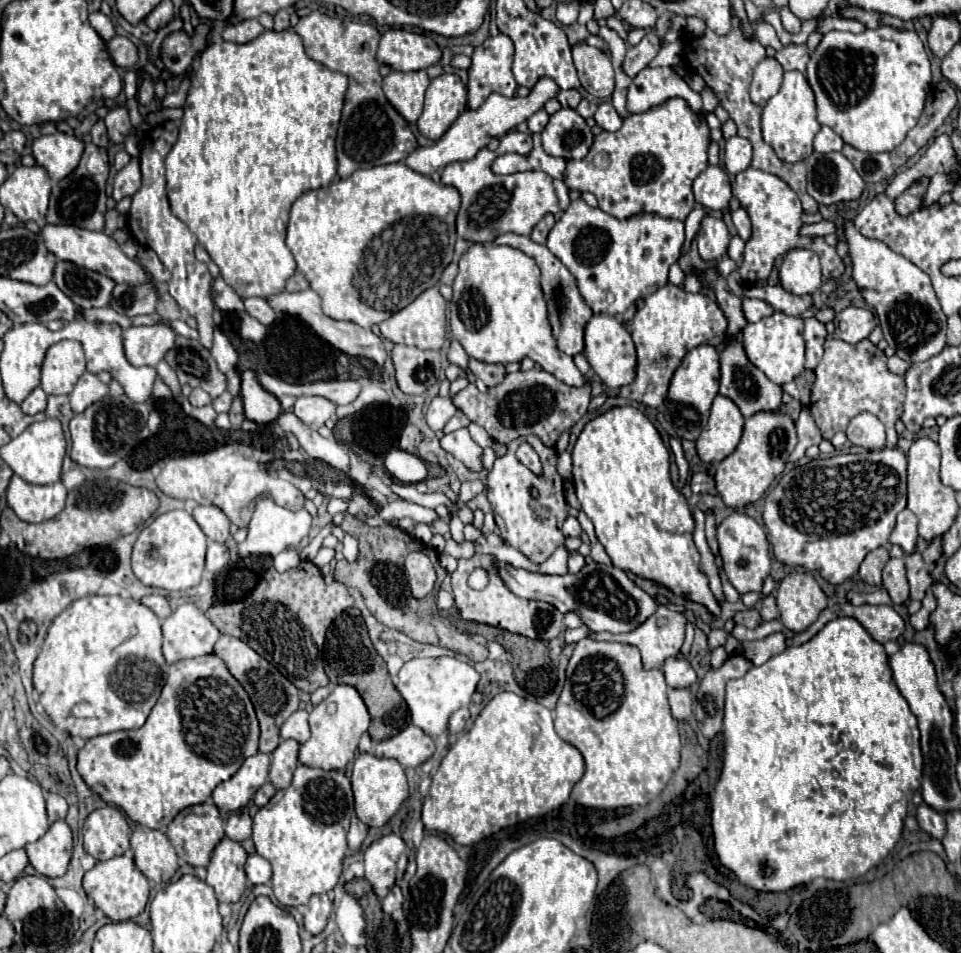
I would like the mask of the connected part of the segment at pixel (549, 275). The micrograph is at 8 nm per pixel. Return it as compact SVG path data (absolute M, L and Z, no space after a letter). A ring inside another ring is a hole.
M504 233L504 235L498 235L490 243L492 245L516 247L536 261L536 265L542 271L542 289L544 289L544 297L546 297L546 303L548 303L548 319L550 319L552 333L556 337L558 349L564 351L570 357L580 353L584 349L584 327L586 327L588 319L592 317L592 309L584 303L584 299L582 299L582 295L576 287L576 279L570 275L570 271L560 263L560 259L556 259L556 255L550 253L550 249L546 245L538 245L530 237L522 237L522 235L516 235L516 233Z

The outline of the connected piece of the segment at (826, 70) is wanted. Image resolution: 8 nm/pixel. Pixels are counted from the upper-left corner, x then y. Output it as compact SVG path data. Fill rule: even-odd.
M886 25L878 29L864 29L858 35L850 31L826 33L816 51L810 55L806 79L816 95L818 123L828 125L844 139L844 143L868 153L892 151L904 141L906 133L918 123L932 87L929 56L916 31Z

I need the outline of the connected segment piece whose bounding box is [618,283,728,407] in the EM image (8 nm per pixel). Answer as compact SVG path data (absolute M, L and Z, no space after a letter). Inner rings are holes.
M668 283L660 291L648 295L644 299L644 305L630 321L630 333L638 351L636 377L630 385L618 389L620 395L648 407L660 407L666 399L670 379L676 367L680 367L688 349L694 347L694 343L698 347L702 343L708 343L716 335L724 335L726 327L728 319L724 319L724 313L720 311L718 303L706 293L694 295Z

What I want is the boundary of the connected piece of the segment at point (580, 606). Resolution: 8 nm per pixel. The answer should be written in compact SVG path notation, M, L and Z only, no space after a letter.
M594 561L586 563L578 575L572 573L540 575L540 573L516 569L512 565L504 565L500 569L500 577L508 585L508 589L514 591L516 595L524 599L548 601L562 613L574 611L594 631L610 631L610 633L632 631L656 611L656 601L646 591L642 591L622 569L600 565Z

